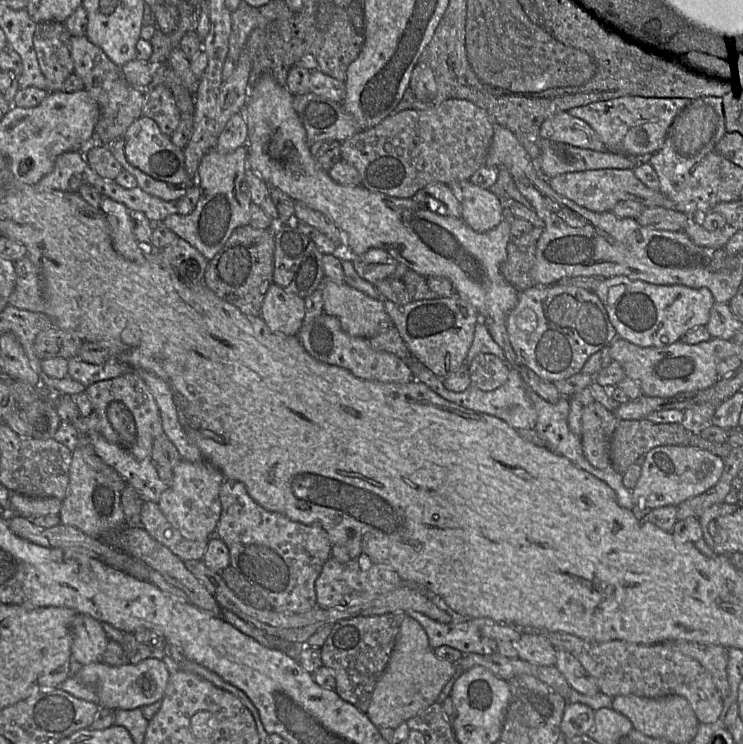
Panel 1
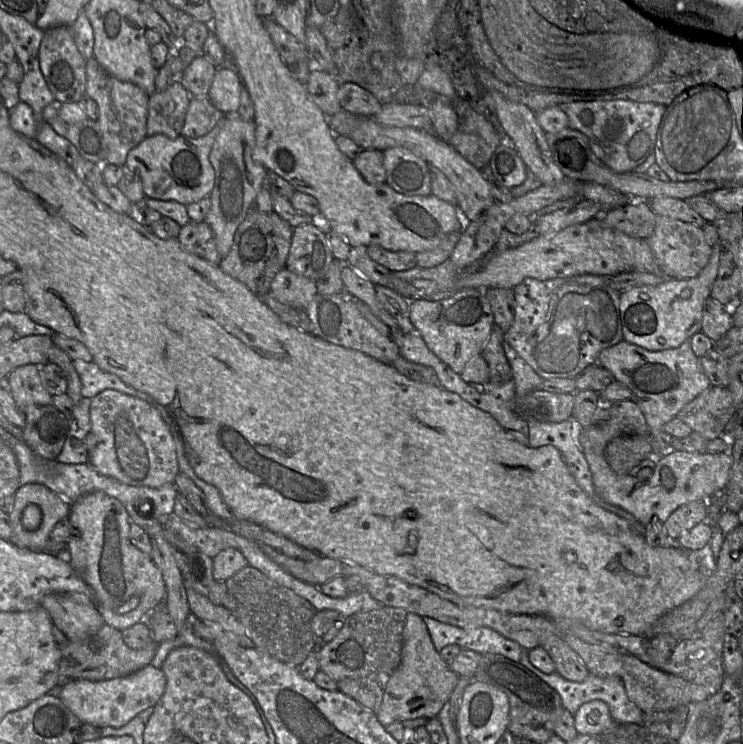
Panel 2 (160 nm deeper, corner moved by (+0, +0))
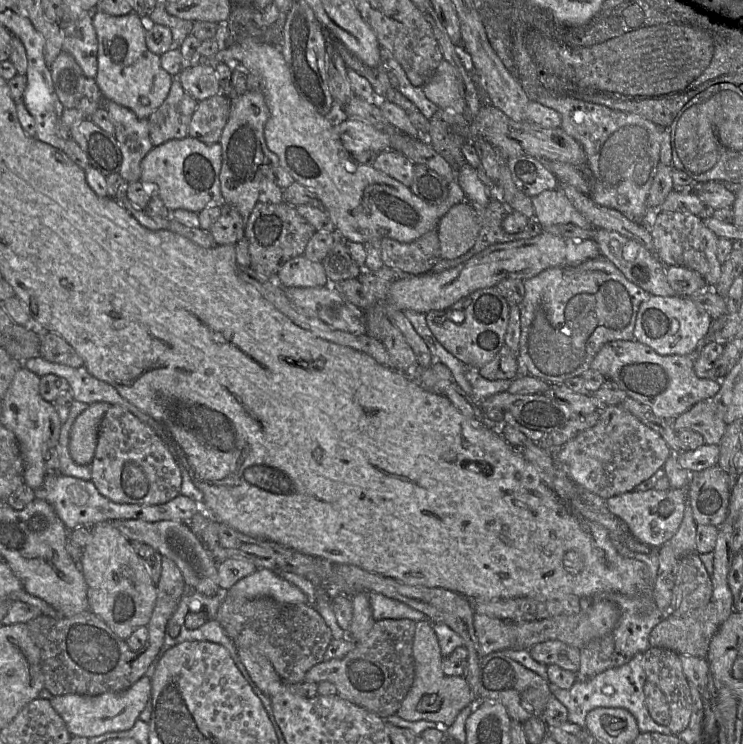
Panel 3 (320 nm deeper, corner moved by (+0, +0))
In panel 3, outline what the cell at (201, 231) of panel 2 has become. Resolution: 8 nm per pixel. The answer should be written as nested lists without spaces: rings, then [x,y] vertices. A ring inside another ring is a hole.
[[[225,203],[220,209],[221,213],[209,232],[216,245],[235,245],[238,240],[244,238],[245,221],[238,210],[230,204]]]

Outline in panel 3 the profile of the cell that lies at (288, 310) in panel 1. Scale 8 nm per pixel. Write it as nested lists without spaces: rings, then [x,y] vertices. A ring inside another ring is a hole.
[[[304,255],[288,260],[278,271],[276,282],[284,288],[315,288],[330,282],[321,262],[312,262]]]

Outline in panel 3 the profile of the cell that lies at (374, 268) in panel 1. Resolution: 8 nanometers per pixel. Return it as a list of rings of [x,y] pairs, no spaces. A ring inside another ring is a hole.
[[[437,228],[430,230],[418,239],[409,243],[399,242],[391,238],[382,238],[381,260],[385,266],[392,269],[399,269],[413,275],[431,272],[433,266],[441,260]]]

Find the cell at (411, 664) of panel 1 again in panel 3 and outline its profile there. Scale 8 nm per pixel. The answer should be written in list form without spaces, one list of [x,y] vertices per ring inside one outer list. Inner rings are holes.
[[[429,620],[416,623],[412,647],[415,666],[414,682],[396,715],[410,722],[426,720],[435,722],[441,727],[449,727],[458,714],[472,702],[473,696],[464,676],[446,676],[443,673],[443,656],[432,625]]]

